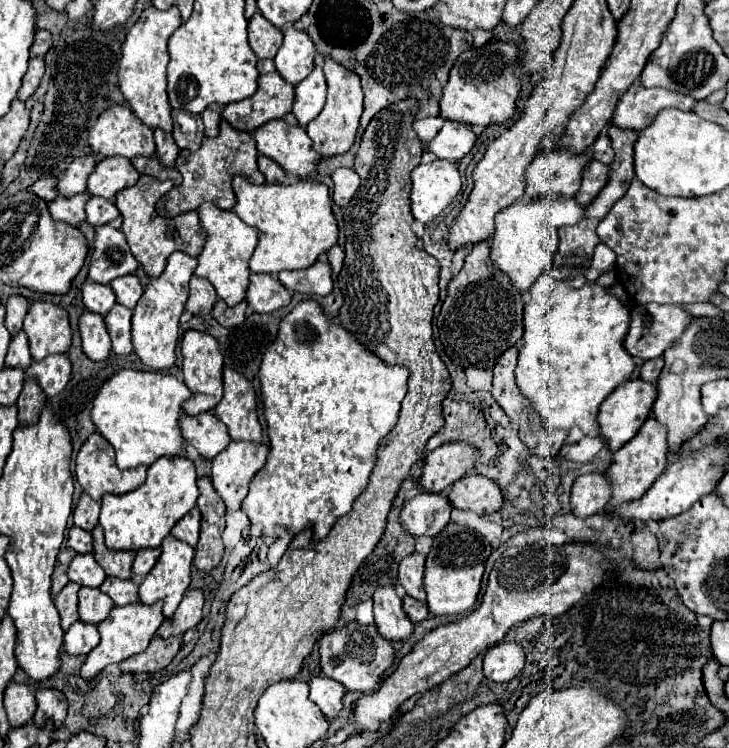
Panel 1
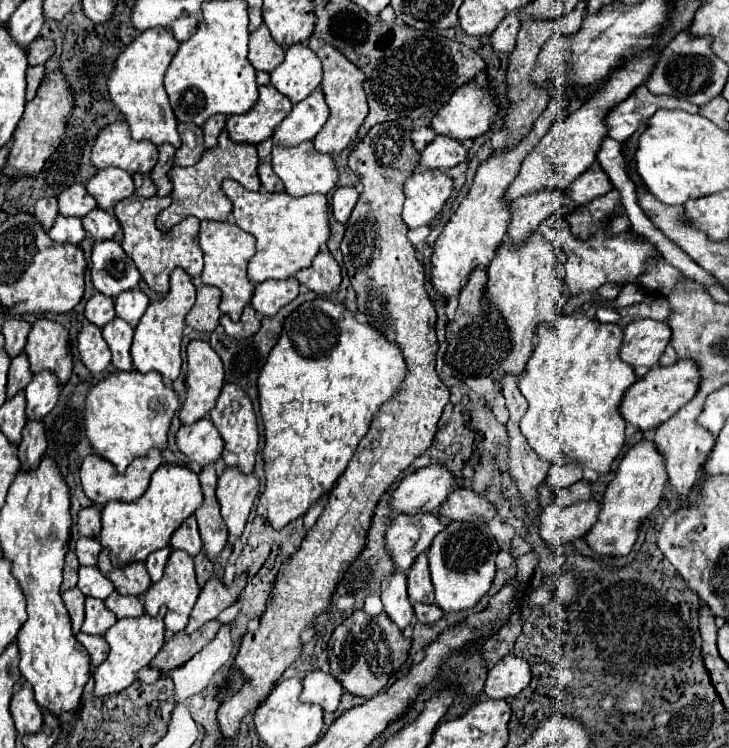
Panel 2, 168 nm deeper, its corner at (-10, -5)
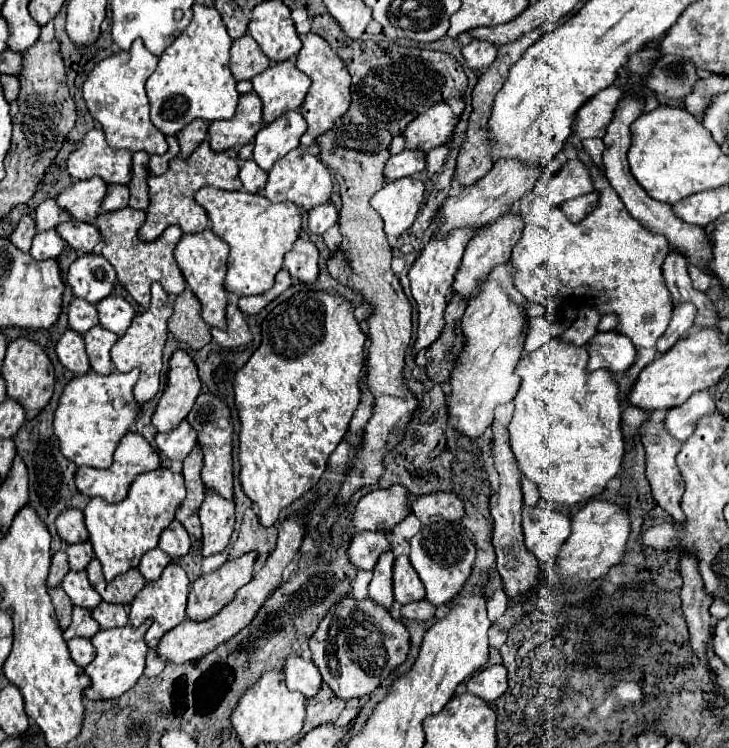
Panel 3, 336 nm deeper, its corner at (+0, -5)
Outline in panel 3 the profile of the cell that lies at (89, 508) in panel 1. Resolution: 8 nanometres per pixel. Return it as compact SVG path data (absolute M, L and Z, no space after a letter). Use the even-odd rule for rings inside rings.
M67 509L61 513L55 521L57 531L65 543L81 543L87 541L87 529L85 529L85 519L83 511L79 509Z

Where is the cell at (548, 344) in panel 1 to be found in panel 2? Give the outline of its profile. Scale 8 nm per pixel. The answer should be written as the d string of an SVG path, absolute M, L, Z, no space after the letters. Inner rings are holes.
M575 313L571 317L561 317L559 325L551 329L541 325L537 331L537 345L527 361L527 369L519 379L519 391L529 403L527 413L521 417L519 427L529 447L539 455L539 459L551 465L579 463L585 469L597 473L609 473L611 463L625 445L625 419L619 411L625 391L637 381L631 367L619 361L619 345L623 341L623 331L617 325L605 325L589 319L587 315Z

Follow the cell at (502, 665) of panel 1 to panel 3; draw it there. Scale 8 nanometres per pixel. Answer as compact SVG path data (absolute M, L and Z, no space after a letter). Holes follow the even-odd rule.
M493 665L493 667L487 667L483 671L477 671L467 681L467 691L475 697L481 697L487 703L499 699L507 691L507 669L505 669L505 665Z

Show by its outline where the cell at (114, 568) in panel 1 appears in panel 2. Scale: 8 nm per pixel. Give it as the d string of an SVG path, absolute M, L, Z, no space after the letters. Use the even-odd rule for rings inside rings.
M101 549L99 553L99 563L97 563L99 571L111 579L111 583L115 585L115 591L121 593L121 595L143 595L149 585L151 585L151 579L149 579L149 573L145 569L143 563L135 563L135 565L125 565L123 569L115 569L109 561L109 553L107 549Z

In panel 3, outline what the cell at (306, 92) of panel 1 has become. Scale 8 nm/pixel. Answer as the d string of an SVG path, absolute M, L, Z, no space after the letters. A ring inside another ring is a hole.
M295 109L293 113L285 113L285 117L277 117L273 125L265 125L255 135L253 159L257 161L257 165L269 171L277 159L299 147L299 139L305 133L305 127L307 125L299 109Z

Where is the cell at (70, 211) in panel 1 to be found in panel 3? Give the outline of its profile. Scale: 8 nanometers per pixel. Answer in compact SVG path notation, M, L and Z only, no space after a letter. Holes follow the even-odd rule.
M49 229L49 231L37 233L33 237L33 247L29 253L35 259L49 259L49 257L59 257L63 249L65 249L65 241L61 241L61 237L57 237L55 229Z

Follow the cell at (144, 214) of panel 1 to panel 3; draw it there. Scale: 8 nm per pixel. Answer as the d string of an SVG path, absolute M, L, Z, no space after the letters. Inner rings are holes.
M125 207L121 211L113 211L113 213L101 213L97 217L97 227L101 231L101 237L105 239L105 247L101 251L101 255L115 267L117 271L117 281L129 291L129 295L141 305L147 307L149 299L151 299L151 283L159 281L165 291L169 295L179 295L187 285L185 279L181 277L181 269L175 261L175 245L179 241L181 227L179 225L171 225L169 229L165 229L165 233L161 237L157 237L155 241L141 241L137 231L145 221L145 211L139 209L131 209Z

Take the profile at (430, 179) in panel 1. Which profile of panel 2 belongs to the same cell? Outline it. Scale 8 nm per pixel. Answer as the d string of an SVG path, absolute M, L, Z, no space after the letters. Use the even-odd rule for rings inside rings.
M419 171L413 173L403 183L405 205L403 205L403 221L409 229L431 223L435 215L441 211L445 201L449 199L453 189L453 181L445 171Z

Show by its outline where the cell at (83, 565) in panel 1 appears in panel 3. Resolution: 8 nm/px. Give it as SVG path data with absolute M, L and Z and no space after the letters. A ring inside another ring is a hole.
M69 571L65 575L61 587L65 589L65 593L73 601L73 605L93 609L101 601L99 593L89 585L89 579L87 579L85 571Z

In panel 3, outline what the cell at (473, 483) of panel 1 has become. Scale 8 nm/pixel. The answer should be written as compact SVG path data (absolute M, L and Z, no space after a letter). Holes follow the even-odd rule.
M445 491L417 497L411 511L413 511L413 515L419 517L424 525L430 525L438 518L447 521L459 521L465 515L463 501L455 493L445 493Z

